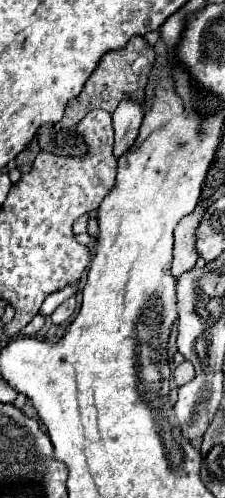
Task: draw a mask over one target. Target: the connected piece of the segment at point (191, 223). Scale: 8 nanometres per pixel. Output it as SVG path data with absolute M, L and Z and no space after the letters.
M199 203L195 207L193 213L189 213L187 217L183 217L179 221L179 225L175 227L175 251L173 251L173 275L181 277L187 269L191 269L197 259L199 259L199 251L195 247L195 239L197 239L197 227L201 223L201 217L207 213L205 203Z

